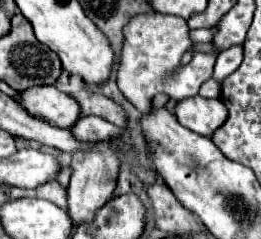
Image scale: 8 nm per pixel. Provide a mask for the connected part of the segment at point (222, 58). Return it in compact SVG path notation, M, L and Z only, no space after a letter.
M231 46L231 48L223 50L217 56L217 64L215 64L213 78L221 82L225 76L229 76L231 72L235 72L241 62L243 62L243 46Z

